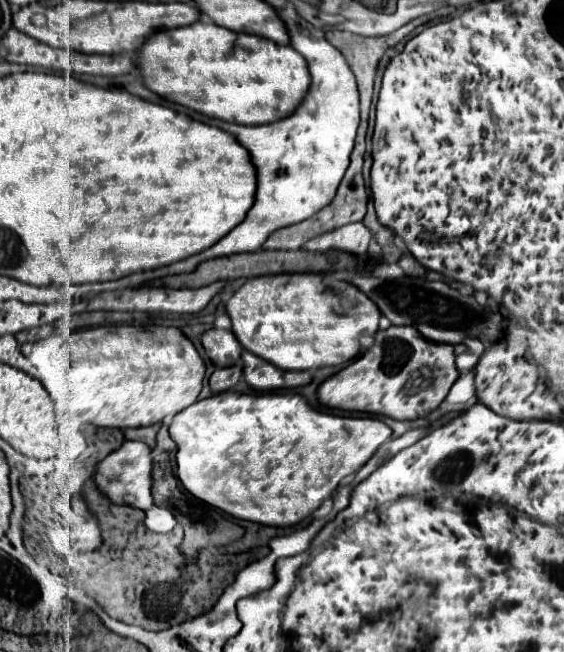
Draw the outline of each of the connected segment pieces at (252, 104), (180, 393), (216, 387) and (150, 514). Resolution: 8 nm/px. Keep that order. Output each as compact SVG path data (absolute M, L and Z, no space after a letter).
M191 24L189 28L173 28L169 32L155 32L145 48L139 52L139 70L145 78L145 86L177 104L197 110L209 118L219 118L225 122L237 122L245 126L269 124L283 120L293 114L305 92L309 90L311 76L305 58L297 54L291 46L277 46L275 42L259 36L237 34L217 24Z
M113 324L77 330L69 336L49 336L29 344L27 358L39 370L39 380L55 402L59 416L73 414L79 422L103 428L137 428L157 424L163 418L191 406L197 400L205 378L205 362L189 338L179 328L167 326Z
M235 364L235 366L229 366L229 368L217 368L209 378L209 386L215 394L231 390L239 382L241 374L243 374L241 364Z
M153 506L153 508L147 510L145 526L149 530L155 530L155 532L171 532L177 526L177 520L175 520L175 516L167 508Z

